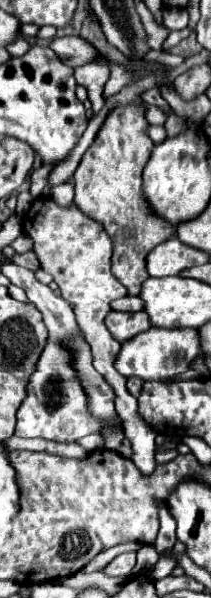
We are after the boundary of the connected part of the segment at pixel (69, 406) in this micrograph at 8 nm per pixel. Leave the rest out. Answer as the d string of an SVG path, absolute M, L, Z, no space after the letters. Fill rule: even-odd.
M48 338L48 344L42 350L36 370L26 386L26 398L18 410L16 436L46 438L56 442L76 442L86 434L104 430L106 424L96 416L92 416L88 410L88 398L80 384L78 372L72 368L72 362L74 362L72 352L64 344L58 344Z

